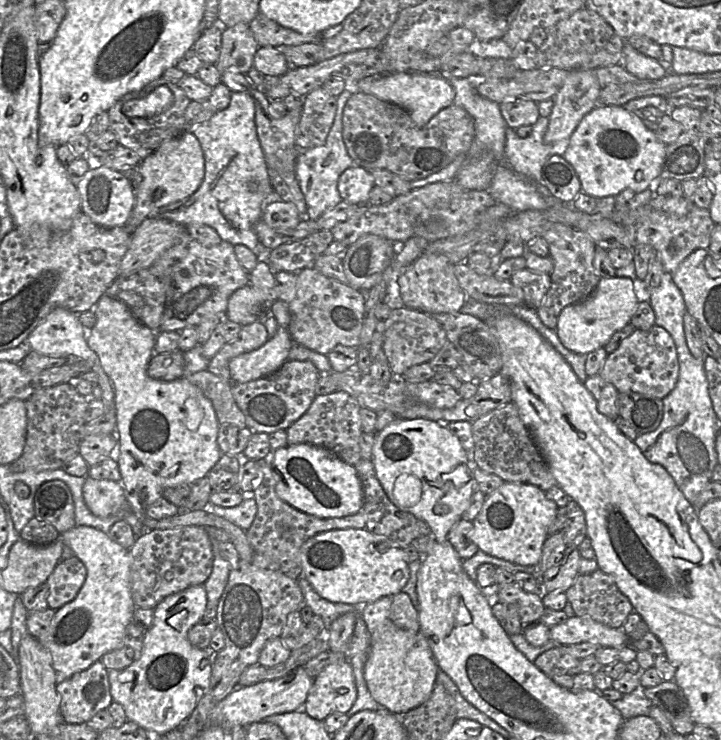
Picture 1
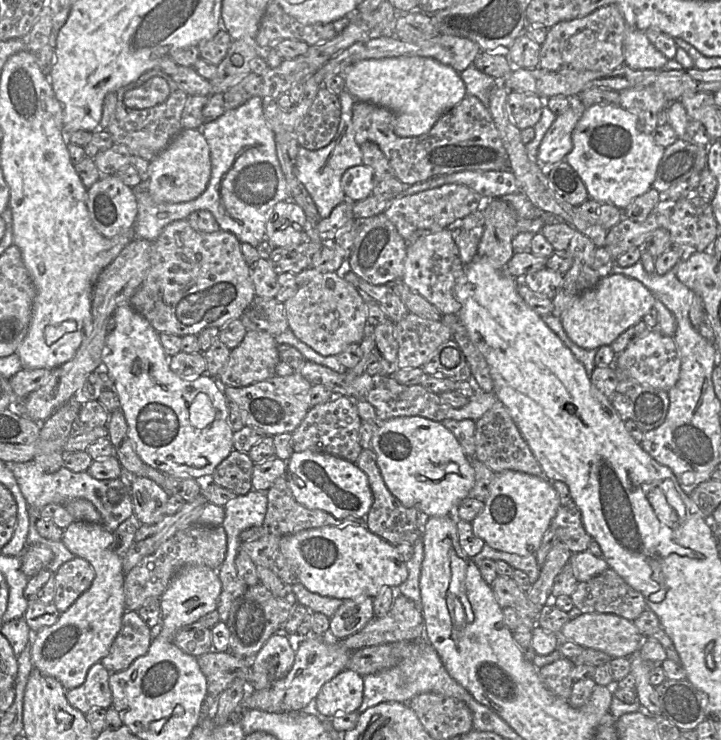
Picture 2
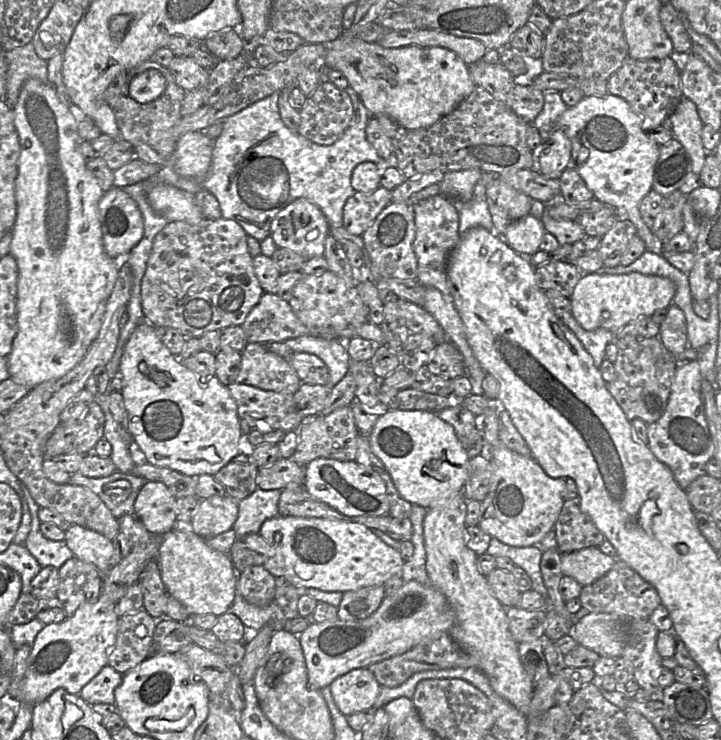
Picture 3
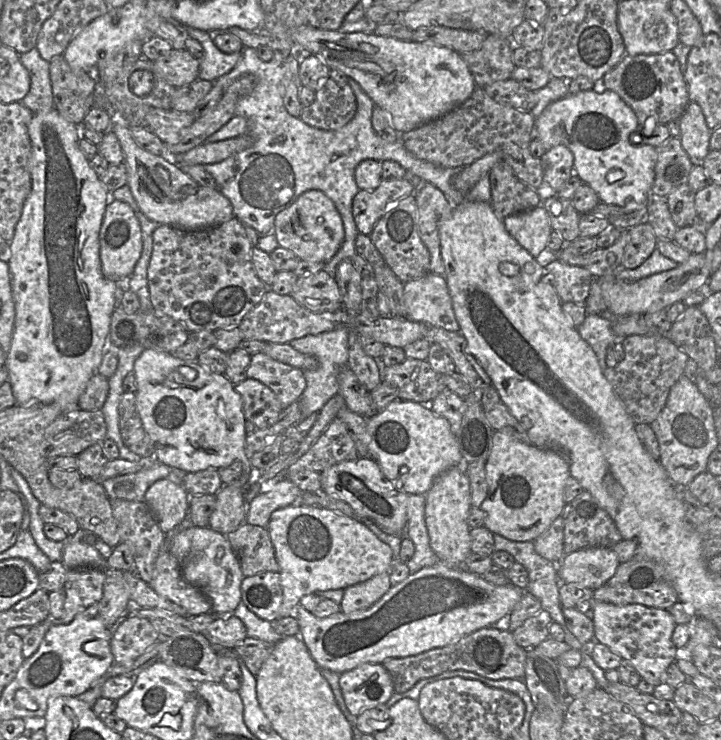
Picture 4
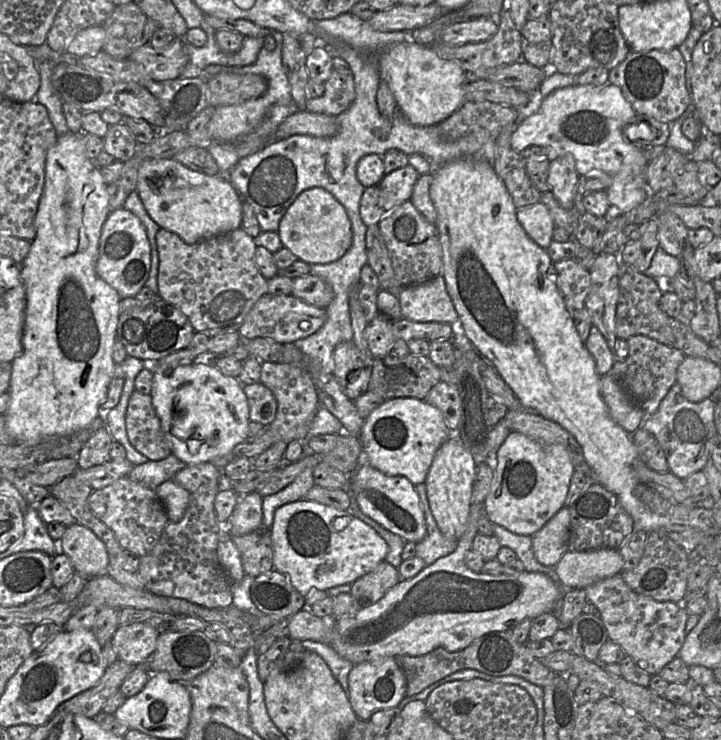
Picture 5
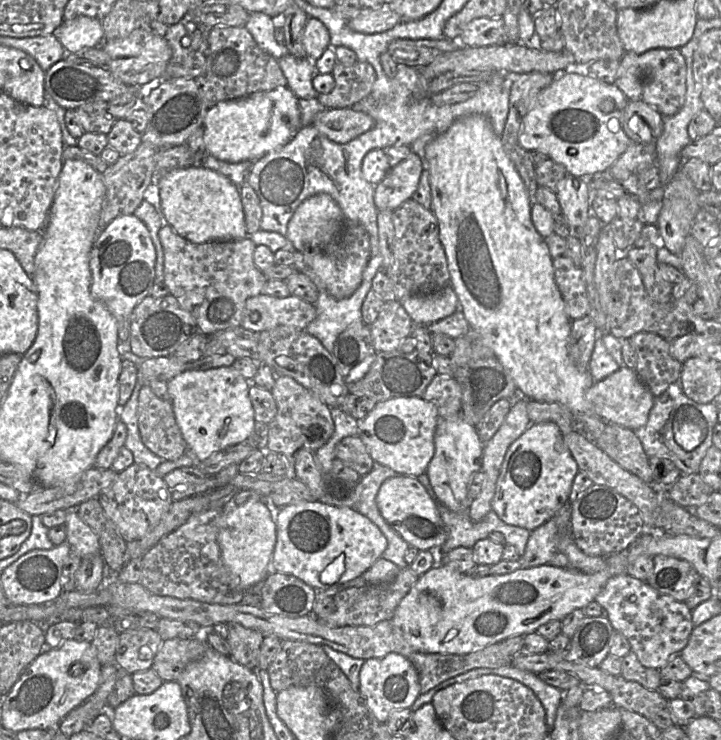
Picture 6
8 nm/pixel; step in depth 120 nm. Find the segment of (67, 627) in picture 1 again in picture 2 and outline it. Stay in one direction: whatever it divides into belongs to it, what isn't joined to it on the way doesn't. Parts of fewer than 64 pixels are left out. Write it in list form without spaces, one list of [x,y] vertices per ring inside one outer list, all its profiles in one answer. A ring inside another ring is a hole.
[[[73,521],[63,530],[61,542],[75,557],[90,563],[95,577],[89,589],[60,614],[55,624],[33,633],[31,659],[34,668],[43,675],[54,677],[69,690],[83,684],[89,669],[109,653],[120,631],[126,612],[125,574],[122,557],[115,552],[113,534],[102,524]]]

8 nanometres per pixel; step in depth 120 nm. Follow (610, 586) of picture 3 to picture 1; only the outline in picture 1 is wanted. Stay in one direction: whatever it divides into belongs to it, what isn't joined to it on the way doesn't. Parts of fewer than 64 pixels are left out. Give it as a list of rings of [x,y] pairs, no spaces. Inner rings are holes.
[[[600,569],[589,574],[579,574],[565,593],[575,616],[588,616],[611,628],[622,628],[629,614],[634,611],[630,600],[619,590],[614,580]]]

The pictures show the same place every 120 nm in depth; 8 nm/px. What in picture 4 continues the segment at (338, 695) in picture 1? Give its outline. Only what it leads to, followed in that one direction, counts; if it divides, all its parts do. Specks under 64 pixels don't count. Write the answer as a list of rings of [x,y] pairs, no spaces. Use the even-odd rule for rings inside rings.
[[[362,664],[340,674],[339,686],[352,715],[386,703],[395,693],[392,678],[383,664]]]

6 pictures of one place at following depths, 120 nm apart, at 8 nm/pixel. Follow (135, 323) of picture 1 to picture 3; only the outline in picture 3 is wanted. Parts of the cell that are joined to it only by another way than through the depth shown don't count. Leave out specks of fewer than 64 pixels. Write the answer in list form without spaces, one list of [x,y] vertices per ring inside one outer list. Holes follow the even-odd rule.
[[[148,321],[138,325],[130,335],[119,370],[123,377],[121,394],[129,417],[133,445],[144,461],[197,478],[203,474],[216,474],[244,451],[245,443],[240,430],[237,404],[227,386],[216,375],[201,376],[185,367],[179,356],[174,356],[163,344],[156,328]],[[147,481],[137,495],[134,514],[149,532],[164,535],[177,524],[176,499],[165,484]]]

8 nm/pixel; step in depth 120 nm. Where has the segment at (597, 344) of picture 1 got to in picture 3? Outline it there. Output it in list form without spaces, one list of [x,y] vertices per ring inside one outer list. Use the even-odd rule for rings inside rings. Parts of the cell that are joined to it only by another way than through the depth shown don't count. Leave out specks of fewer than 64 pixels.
[[[591,273],[583,275],[575,286],[570,297],[571,314],[585,330],[605,328],[615,334],[630,322],[651,317],[659,309],[668,309],[675,294],[676,285],[669,278],[641,273]]]

